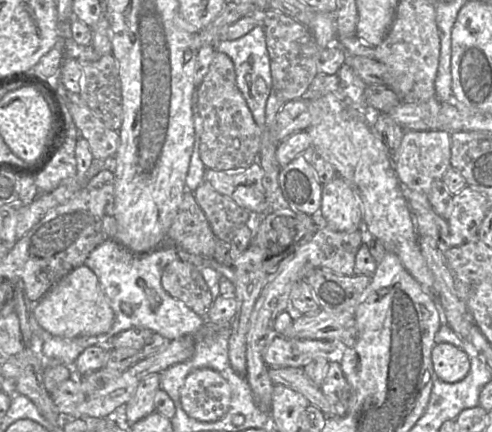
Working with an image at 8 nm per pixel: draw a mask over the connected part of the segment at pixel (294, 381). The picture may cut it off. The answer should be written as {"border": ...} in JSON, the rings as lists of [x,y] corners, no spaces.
{"border":[[[269,367],[269,377],[274,385],[283,385],[302,394],[312,406],[319,408],[326,416],[332,416],[332,408],[322,391],[304,374],[302,368]]]}

